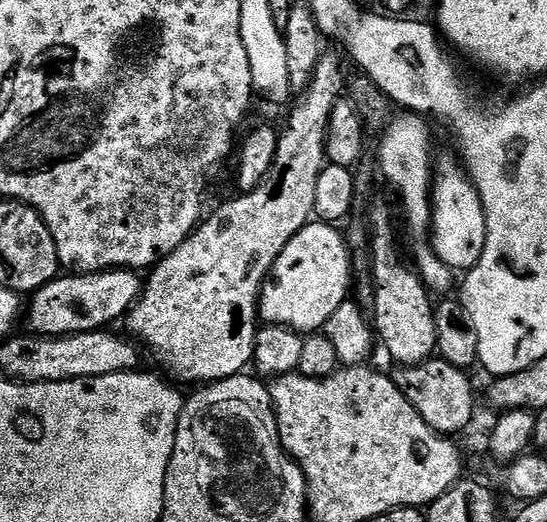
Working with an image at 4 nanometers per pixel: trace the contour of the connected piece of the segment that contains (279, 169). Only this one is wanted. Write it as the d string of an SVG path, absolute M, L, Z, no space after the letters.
M326 52L319 59L319 63L313 72L313 78L309 80L309 88L296 98L295 104L292 106L293 114L289 117L289 129L281 129L277 139L277 150L275 151L275 163L271 163L271 171L267 171L267 175L261 181L259 187L255 187L255 191L250 193L241 193L237 195L234 201L229 201L226 205L221 205L213 214L210 212L208 216L202 220L201 224L193 230L193 233L183 243L179 243L179 247L175 247L175 251L171 251L171 255L167 255L162 261L158 261L152 266L151 272L148 274L147 280L144 282L141 298L133 304L132 309L127 314L127 322L129 321L128 332L146 350L153 349L153 353L178 377L181 381L201 381L197 383L212 383L222 381L228 377L236 377L246 372L245 368L250 368L253 360L253 352L255 351L255 335L259 328L259 302L261 299L261 289L265 285L265 280L269 277L271 267L275 263L275 259L279 259L279 255L287 247L287 243L291 243L291 239L305 225L310 224L311 218L314 216L313 208L315 207L315 187L319 184L319 175L327 164L325 155L325 136L327 135L327 125L331 119L331 113L337 101L342 100L343 94L347 89L347 72L341 66L340 52Z

